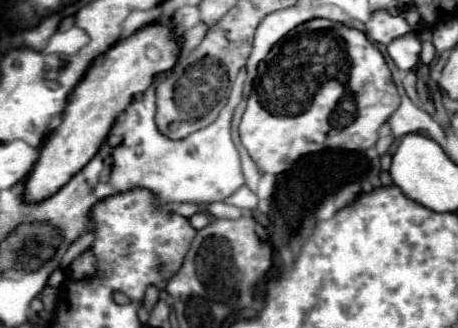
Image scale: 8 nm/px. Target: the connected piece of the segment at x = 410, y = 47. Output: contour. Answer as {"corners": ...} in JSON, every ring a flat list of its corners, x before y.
{"corners":[[404,35,404,39,394,39,388,45,388,55,392,57,392,61,396,63,398,69,416,69,418,61,420,61,420,39,418,35]]}

